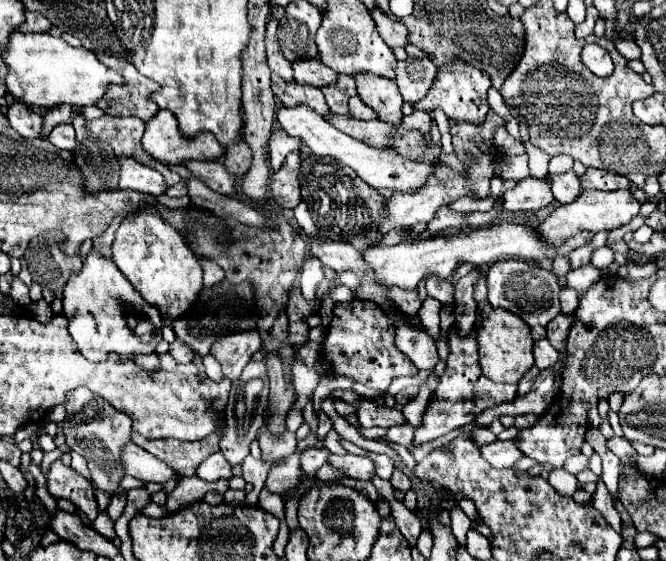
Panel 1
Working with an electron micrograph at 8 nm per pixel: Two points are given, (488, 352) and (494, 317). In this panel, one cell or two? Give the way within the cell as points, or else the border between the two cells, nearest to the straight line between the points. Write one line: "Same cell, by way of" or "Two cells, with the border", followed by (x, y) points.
Same cell, by way of (491, 349)

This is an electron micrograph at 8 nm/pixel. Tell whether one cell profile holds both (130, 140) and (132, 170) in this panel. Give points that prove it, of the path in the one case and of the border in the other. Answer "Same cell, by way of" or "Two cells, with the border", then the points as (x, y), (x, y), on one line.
Two cells, with the border (118, 157), (124, 155), (132, 156), (137, 162), (157, 170), (157, 172), (163, 175), (168, 187)

